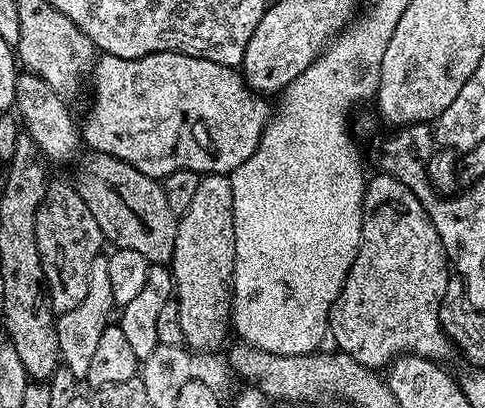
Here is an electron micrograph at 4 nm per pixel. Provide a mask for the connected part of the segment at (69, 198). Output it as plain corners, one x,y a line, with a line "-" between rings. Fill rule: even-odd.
52,182
48,186
42,205
37,209
37,253
41,253
43,279
47,282
47,290
51,296
51,310
56,316
69,313
69,309
77,309
77,305
81,305
81,300
87,292
93,261
100,258
102,251
99,250
102,247
105,247
105,240
101,233
101,225
97,225
93,213
89,213
89,205
85,205
85,201
70,182

